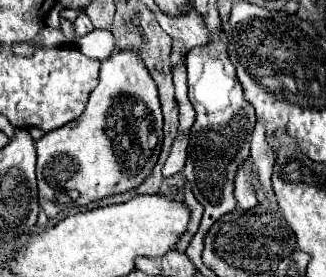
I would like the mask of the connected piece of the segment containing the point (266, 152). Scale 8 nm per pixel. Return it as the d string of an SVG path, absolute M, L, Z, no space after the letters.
M261 123L255 125L253 141L251 141L251 161L259 171L259 179L263 187L271 187L271 173L275 165L275 153L265 141L265 129Z

